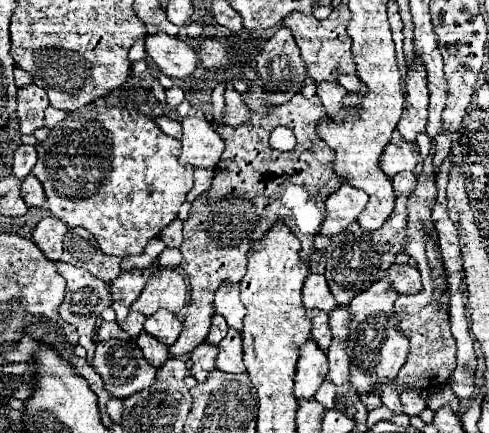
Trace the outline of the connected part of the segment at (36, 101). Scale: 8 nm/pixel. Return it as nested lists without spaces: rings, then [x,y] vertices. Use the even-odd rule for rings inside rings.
[[[29,84],[17,92],[17,118],[21,134],[33,134],[37,128],[43,128],[43,112],[47,106],[47,92],[35,84]]]

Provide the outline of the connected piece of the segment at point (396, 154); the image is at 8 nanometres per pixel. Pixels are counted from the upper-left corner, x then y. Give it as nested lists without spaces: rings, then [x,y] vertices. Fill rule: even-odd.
[[[395,130],[389,146],[385,148],[385,152],[381,156],[381,168],[391,178],[391,176],[395,176],[397,172],[403,172],[403,170],[413,172],[419,158],[421,156],[419,156],[417,144],[403,140],[403,136]]]

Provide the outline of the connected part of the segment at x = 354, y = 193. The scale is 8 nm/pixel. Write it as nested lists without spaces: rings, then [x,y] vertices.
[[[341,184],[341,188],[333,192],[325,204],[327,212],[321,226],[321,236],[335,236],[357,220],[367,204],[367,194],[363,190],[349,188],[349,184]]]

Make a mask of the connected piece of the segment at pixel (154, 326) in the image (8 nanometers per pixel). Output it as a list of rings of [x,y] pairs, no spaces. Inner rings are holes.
[[[157,310],[145,322],[145,332],[155,336],[165,346],[171,346],[179,338],[181,330],[183,330],[183,322],[175,314],[171,314],[167,310]]]

